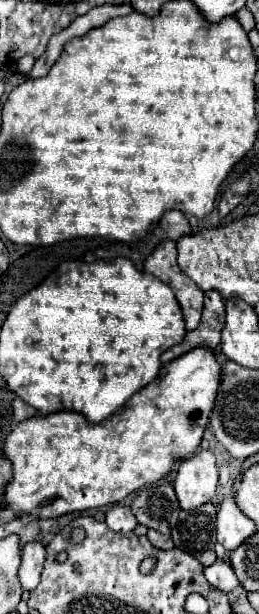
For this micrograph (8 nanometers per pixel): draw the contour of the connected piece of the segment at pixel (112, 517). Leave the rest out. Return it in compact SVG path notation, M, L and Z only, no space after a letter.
M111 507L105 513L105 523L117 533L131 533L137 527L137 519L129 507Z

